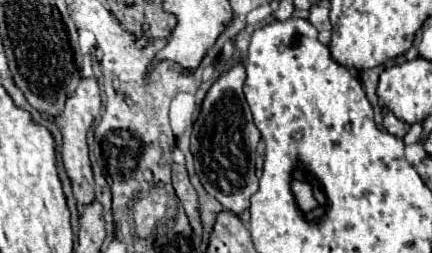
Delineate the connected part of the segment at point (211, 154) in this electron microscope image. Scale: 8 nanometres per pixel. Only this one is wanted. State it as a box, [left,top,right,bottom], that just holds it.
[192,63,260,215]

